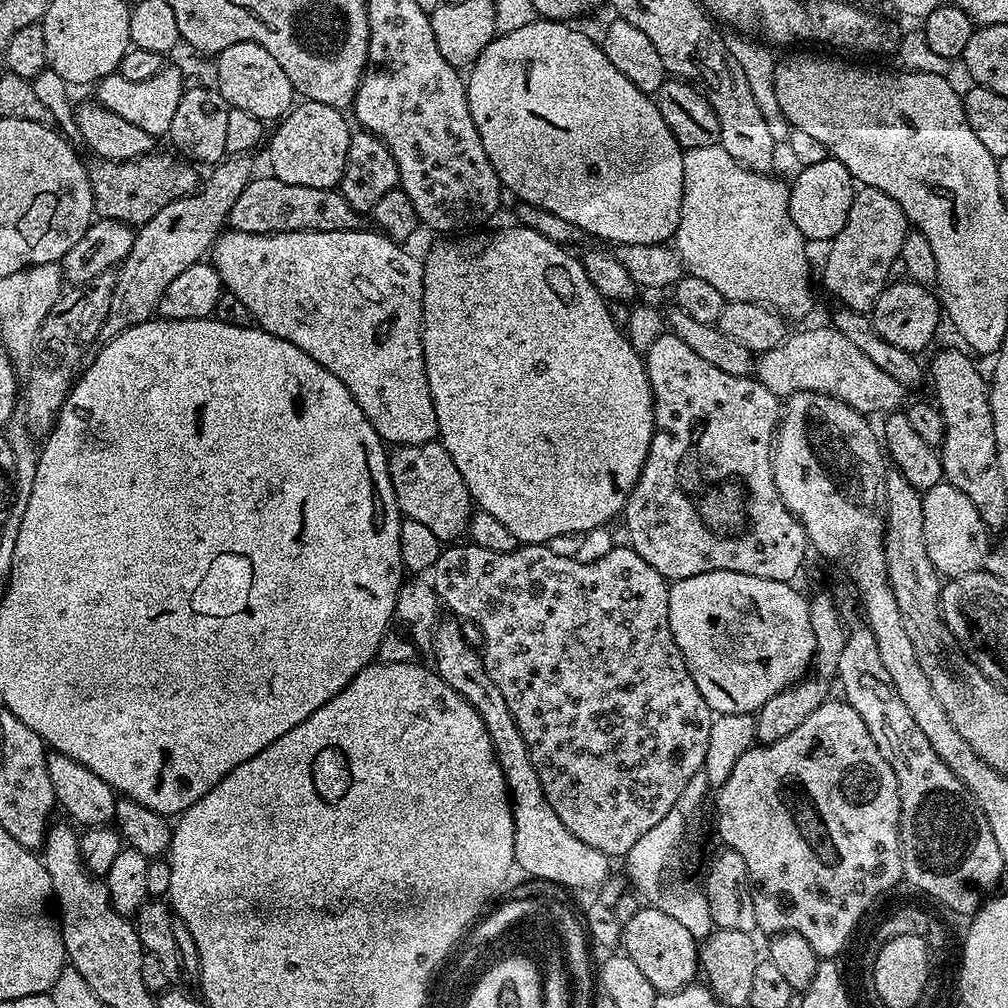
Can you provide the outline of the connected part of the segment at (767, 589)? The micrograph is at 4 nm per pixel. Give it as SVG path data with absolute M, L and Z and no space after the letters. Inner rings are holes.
M707 572L706 574L694 574L690 578L682 578L675 581L668 589L670 598L670 630L678 642L678 650L682 650L682 658L698 686L702 698L706 698L708 707L713 713L725 716L726 714L755 714L774 694L778 694L784 688L790 688L797 683L809 671L812 657L816 654L814 642L814 630L810 626L809 601L798 589L792 588L788 582L774 582L757 576L747 576L737 572Z

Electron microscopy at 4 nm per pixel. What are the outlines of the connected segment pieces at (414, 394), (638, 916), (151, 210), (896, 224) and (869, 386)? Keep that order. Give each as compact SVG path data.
M224 230L216 237L210 249L210 263L220 275L220 283L227 291L232 292L250 310L253 321L265 332L274 334L302 350L318 366L330 370L346 390L358 402L362 414L374 426L381 440L392 446L401 444L427 444L435 441L438 436L438 422L434 414L434 402L430 398L430 386L424 369L424 337L422 325L424 323L424 266L421 257L411 256L407 247L401 246L397 241L391 240L379 230L364 232L365 230L345 230L343 232L267 232L254 234L253 232L238 232Z
M663 907L640 908L629 920L622 924L622 948L623 951L650 978L650 986L656 988L657 993L681 992L697 979L701 971L700 950L698 942L670 914L664 912Z
M156 155L140 156L137 160L96 158L91 161L93 164L87 165L94 208L103 219L139 226L150 222L150 218L154 218L158 210L170 206L170 202L186 198L201 187L202 176L195 172L196 168L187 159Z
M857 187L850 204L849 217L841 232L831 239L828 248L828 292L845 308L871 313L876 299L889 283L890 262L900 258L902 242L910 230L908 215L877 188Z
M825 326L825 328L808 328L805 332L796 332L793 334L785 335L781 344L774 346L759 353L754 360L754 376L759 380L762 386L766 386L766 390L775 392L777 396L786 398L794 392L825 392L828 396L835 396L836 399L841 400L843 404L848 404L855 412L862 412L865 414L873 414L872 412L880 411L880 414L887 414L893 410L901 407L900 399L906 395L905 389L896 381L895 375L891 371L885 370L881 365L875 364L870 358L866 358L866 354L862 354L862 350L858 350L858 346L854 346L854 342L850 342L850 338L846 338L840 333L837 328Z

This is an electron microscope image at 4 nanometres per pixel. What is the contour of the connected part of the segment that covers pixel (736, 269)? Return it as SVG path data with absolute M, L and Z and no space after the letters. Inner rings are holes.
M719 144L687 149L684 154L682 214L676 227L674 247L685 269L691 275L710 282L714 290L724 295L725 301L766 304L789 321L800 320L812 308L808 252L804 249L806 239L791 218L789 185L774 177L741 168Z

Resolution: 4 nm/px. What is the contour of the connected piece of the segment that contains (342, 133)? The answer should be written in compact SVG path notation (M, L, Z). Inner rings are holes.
M304 100L297 103L275 125L272 145L268 148L268 160L272 163L271 175L294 186L314 186L335 189L344 176L348 161L348 147L353 129L344 121L345 113L322 102Z

